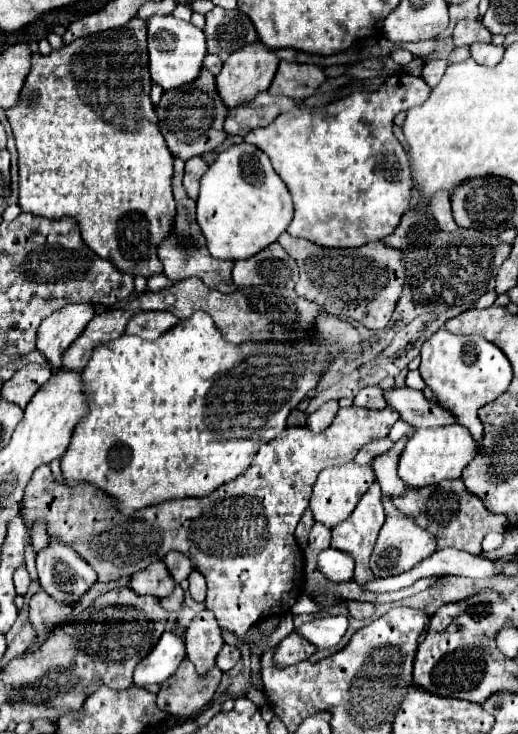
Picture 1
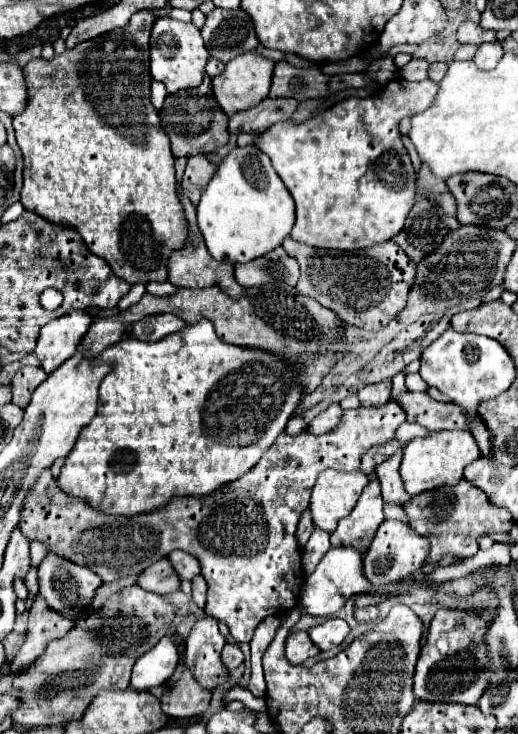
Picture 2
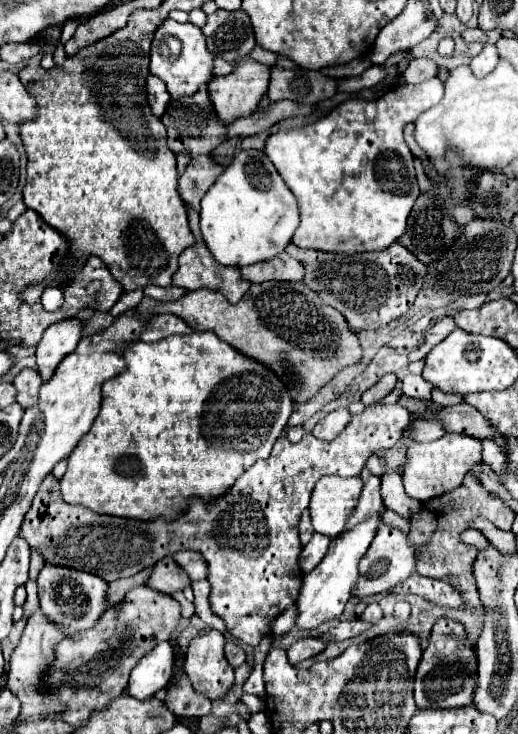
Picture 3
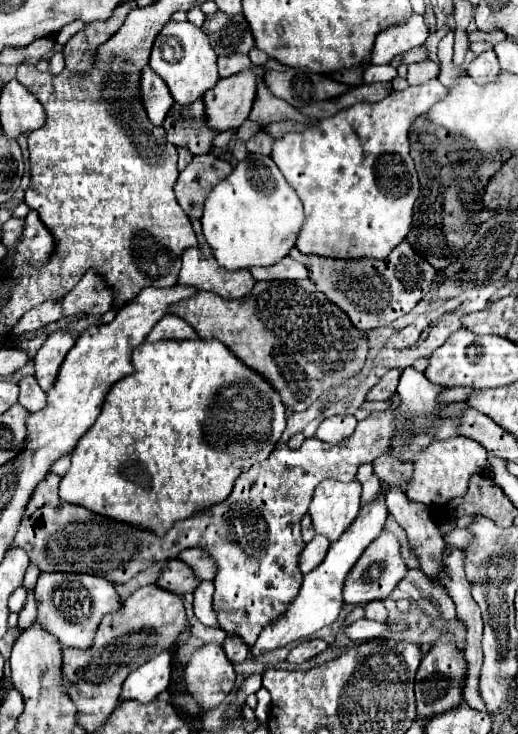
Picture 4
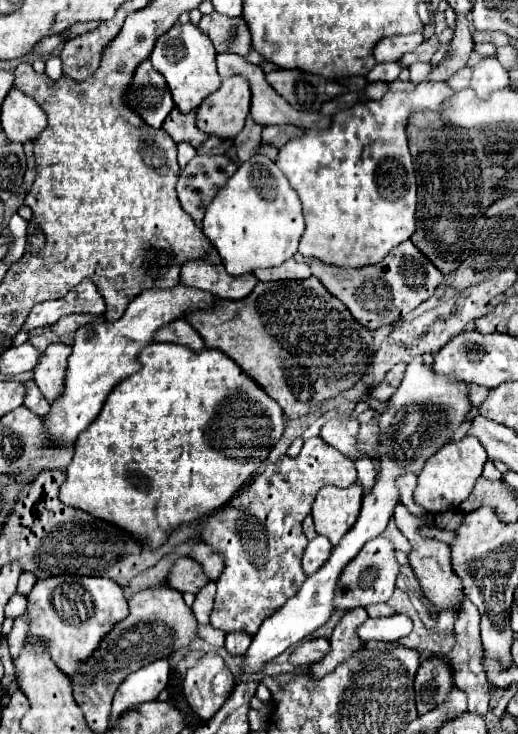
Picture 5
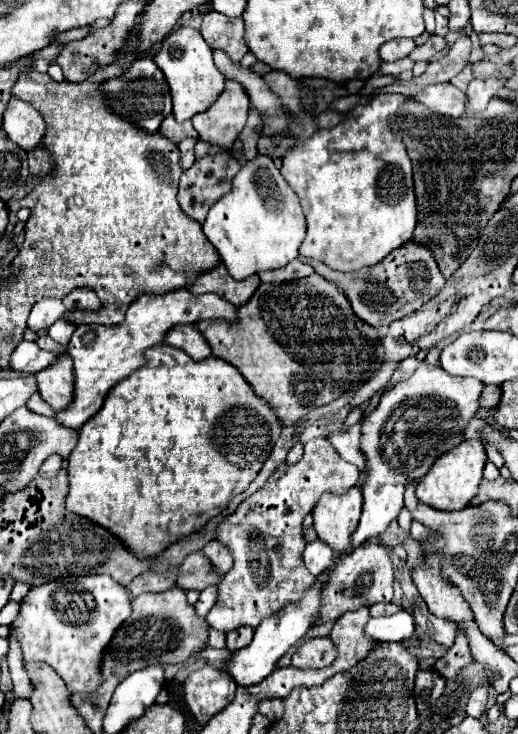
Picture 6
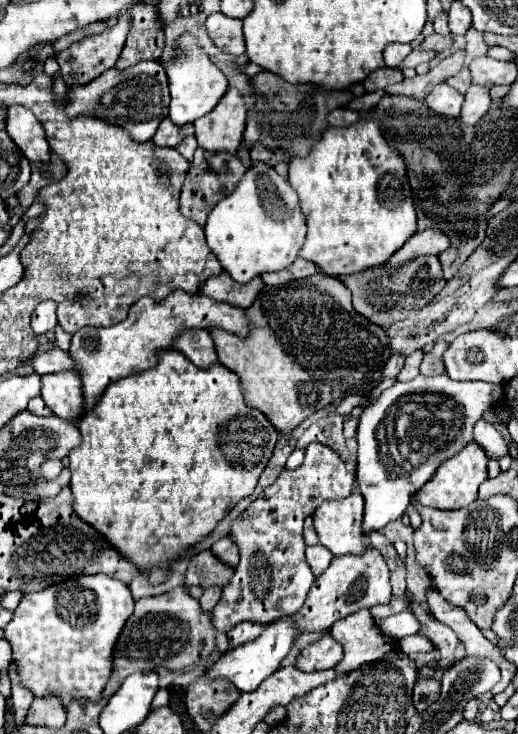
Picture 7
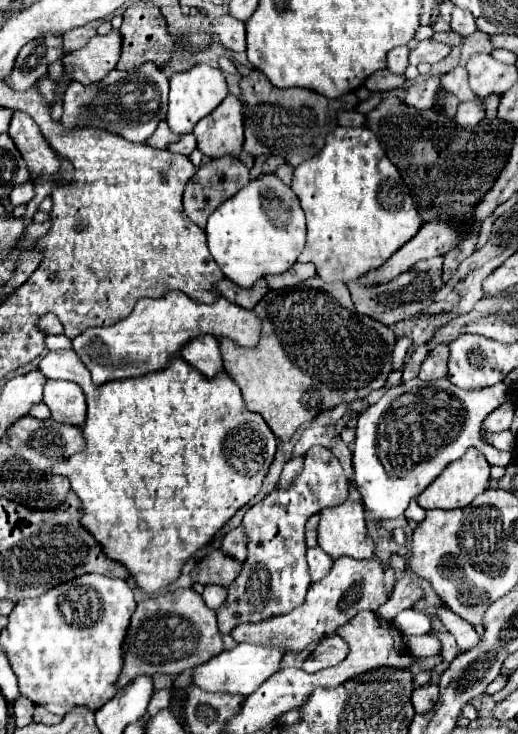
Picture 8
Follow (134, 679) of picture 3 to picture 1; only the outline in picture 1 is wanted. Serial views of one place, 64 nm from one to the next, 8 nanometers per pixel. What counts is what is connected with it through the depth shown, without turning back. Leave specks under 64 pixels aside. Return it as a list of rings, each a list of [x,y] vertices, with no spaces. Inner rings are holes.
[[[162,634],[154,650],[136,666],[134,684],[142,688],[148,684],[162,684],[176,672],[184,658],[186,648],[182,638],[176,634]]]

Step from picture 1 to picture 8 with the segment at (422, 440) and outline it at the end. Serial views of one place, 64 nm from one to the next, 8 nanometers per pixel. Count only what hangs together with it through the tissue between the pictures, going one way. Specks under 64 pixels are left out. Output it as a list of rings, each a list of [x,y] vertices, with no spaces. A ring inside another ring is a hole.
[[[470,448],[460,460],[448,464],[448,468],[444,468],[444,472],[418,496],[418,504],[424,510],[454,510],[454,508],[464,508],[468,506],[478,494],[482,494],[488,486],[490,480],[490,464],[484,458],[484,454],[476,448]]]

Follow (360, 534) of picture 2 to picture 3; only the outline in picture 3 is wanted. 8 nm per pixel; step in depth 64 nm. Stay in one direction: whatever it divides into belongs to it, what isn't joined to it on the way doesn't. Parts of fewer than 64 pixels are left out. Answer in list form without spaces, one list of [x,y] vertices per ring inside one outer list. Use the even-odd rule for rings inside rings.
[[[362,468],[360,478],[364,482],[364,490],[360,494],[360,502],[356,506],[354,516],[348,520],[346,528],[354,528],[360,520],[366,520],[372,512],[382,512],[382,496],[380,496],[380,478],[376,478],[368,468]]]

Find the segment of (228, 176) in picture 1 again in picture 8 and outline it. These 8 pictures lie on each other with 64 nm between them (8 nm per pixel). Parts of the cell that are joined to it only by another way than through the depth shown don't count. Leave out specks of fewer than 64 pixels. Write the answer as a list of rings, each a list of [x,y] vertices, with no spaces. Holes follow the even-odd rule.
[[[260,176],[226,200],[206,226],[208,248],[226,278],[240,288],[252,288],[268,274],[286,272],[306,244],[306,220],[298,196],[278,176]]]

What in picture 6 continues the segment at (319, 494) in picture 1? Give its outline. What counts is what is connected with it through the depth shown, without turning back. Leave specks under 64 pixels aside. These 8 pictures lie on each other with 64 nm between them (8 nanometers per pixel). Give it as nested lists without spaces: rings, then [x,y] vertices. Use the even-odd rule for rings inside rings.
[[[358,486],[350,488],[346,494],[336,496],[336,494],[324,494],[320,498],[320,502],[316,504],[316,508],[312,510],[314,516],[314,530],[318,534],[318,538],[322,542],[326,542],[336,554],[342,554],[344,550],[350,548],[352,544],[352,534],[358,528],[358,520],[360,520],[360,512],[362,512],[362,492]]]

